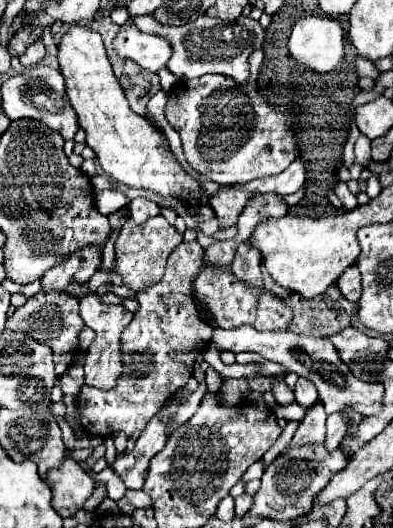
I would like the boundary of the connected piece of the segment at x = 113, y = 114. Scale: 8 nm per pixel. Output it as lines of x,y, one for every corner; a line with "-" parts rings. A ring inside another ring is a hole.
72,25
58,43
60,73
66,79
68,99
78,115
80,127
86,131
86,145
96,153
104,173
118,183
136,189
148,189
158,195
172,195
176,199
188,199
190,191
204,195
204,189
194,181
170,155
164,135
148,121
148,117
136,115
128,99
112,73
102,39
96,31
82,25

